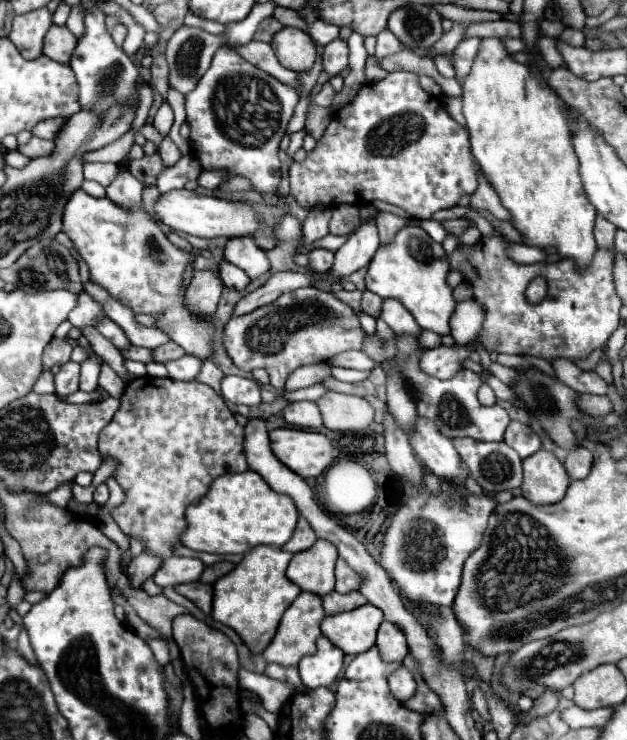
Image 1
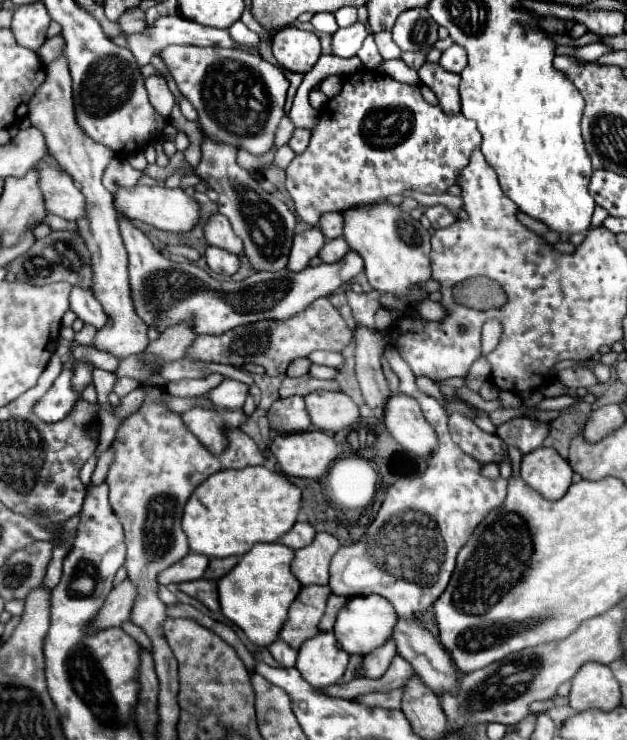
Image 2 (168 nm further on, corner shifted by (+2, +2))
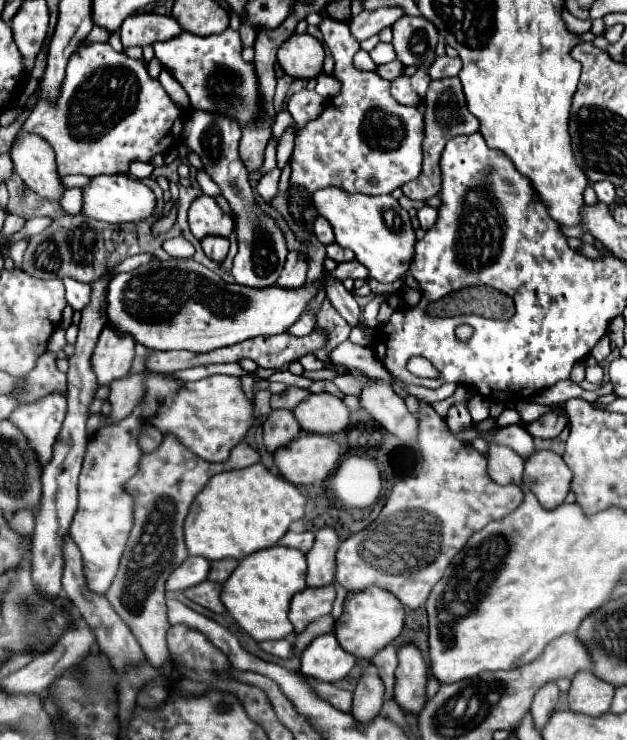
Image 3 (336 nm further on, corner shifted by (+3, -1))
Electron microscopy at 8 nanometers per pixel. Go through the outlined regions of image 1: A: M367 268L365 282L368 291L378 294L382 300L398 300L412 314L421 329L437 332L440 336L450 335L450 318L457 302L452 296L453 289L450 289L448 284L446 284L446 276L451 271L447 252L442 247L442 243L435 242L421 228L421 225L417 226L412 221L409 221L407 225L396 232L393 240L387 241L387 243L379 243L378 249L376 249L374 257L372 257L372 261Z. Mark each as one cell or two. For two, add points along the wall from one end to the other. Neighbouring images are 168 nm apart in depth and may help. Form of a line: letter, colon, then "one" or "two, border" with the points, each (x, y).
A: one

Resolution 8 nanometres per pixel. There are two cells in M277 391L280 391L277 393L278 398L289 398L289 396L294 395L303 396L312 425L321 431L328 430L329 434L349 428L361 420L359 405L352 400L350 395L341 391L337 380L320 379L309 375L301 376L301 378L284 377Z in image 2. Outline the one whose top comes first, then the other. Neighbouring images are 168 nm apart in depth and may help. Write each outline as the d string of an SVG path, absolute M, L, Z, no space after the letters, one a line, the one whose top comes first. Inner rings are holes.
M301 376L301 378L284 377L283 382L278 386L278 398L289 398L299 395L306 397L316 391L341 391L337 380L320 379L315 376Z
M316 391L304 397L313 426L327 433L339 432L361 420L359 405L343 391Z

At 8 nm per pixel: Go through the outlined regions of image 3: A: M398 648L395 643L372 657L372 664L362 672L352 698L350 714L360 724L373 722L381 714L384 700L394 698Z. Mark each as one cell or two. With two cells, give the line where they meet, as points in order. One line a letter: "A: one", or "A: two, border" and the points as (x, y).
A: two, border (372, 664), (382, 682), (384, 699)

